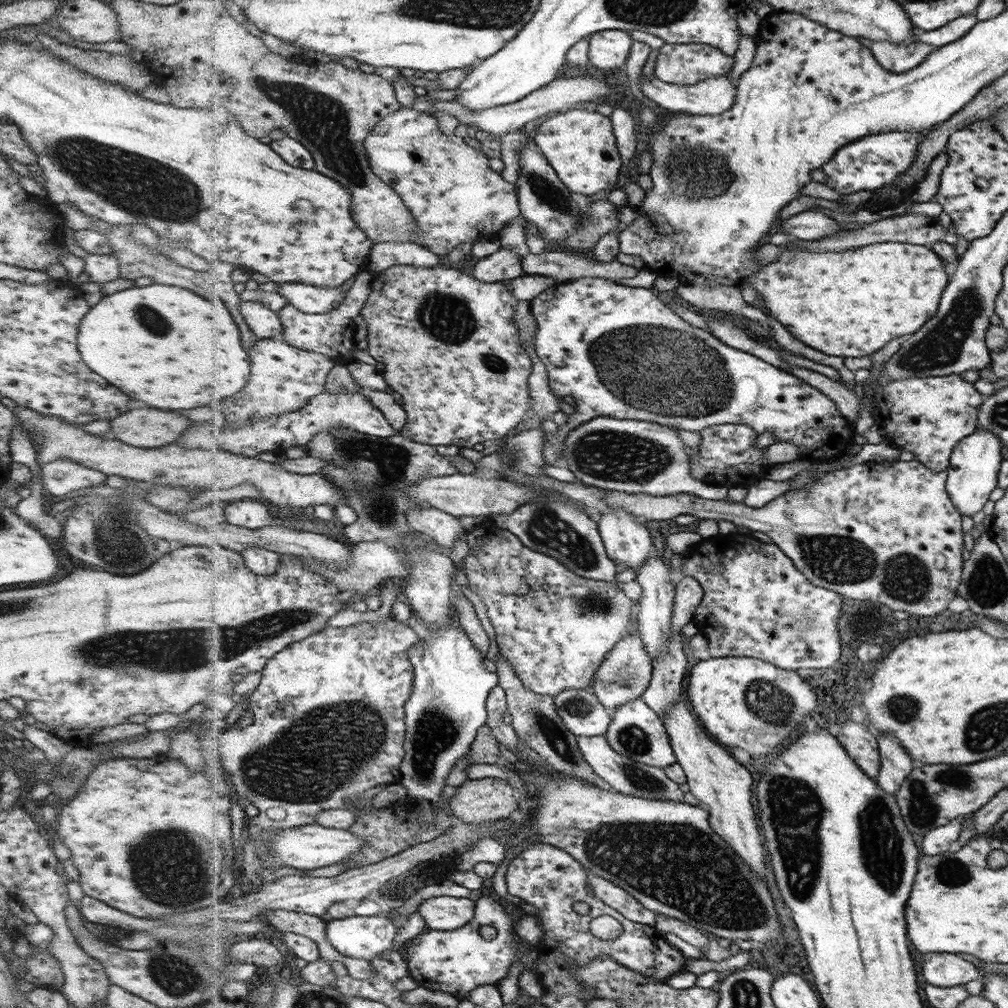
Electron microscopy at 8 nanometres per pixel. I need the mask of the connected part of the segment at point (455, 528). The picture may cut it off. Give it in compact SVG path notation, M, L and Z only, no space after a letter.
M428 507L408 510L408 524L422 533L432 535L441 545L454 548L457 538L466 530L462 527L458 516L444 512L439 508Z

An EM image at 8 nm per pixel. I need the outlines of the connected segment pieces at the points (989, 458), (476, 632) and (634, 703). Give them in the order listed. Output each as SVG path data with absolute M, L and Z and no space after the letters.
M977 429L966 439L957 444L952 454L948 468L948 482L945 487L957 505L957 509L966 516L970 516L980 510L986 504L990 492L996 488L998 468L1002 462L1002 441L993 432Z
M452 596L452 600L460 611L460 618L456 619L456 622L468 633L470 640L473 640L473 643L481 650L482 656L485 656L485 667L490 669L490 672L497 672L497 666L487 659L486 654L489 650L490 640L478 620L472 602L465 596Z
M641 696L616 707L613 716L613 723L610 724L605 736L622 756L658 768L669 767L677 762L677 755L673 751L673 745L663 720L658 718L658 715L641 699Z

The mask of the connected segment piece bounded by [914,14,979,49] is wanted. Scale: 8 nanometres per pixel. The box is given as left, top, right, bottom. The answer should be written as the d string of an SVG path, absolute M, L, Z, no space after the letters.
M972 14L951 20L936 30L923 31L921 28L916 28L914 31L915 39L917 42L931 44L937 49L962 38L975 24L978 24L978 21Z

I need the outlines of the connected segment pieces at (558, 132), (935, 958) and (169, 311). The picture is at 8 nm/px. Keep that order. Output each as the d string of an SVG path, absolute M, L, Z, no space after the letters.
M574 108L558 113L537 128L533 140L571 192L592 196L611 190L612 186L616 186L616 180L620 180L618 172L623 160L616 148L612 120L600 112Z
M933 953L924 961L922 976L928 984L939 987L965 985L982 975L976 965L952 953Z
M149 284L148 286L127 288L120 292L104 296L96 306L90 308L90 312L84 316L80 330L78 330L78 350L84 358L84 362L102 378L106 378L110 384L114 384L116 388L120 388L124 394L146 402L148 406L154 408L166 408L166 410L188 410L188 408L198 408L204 406L206 402L222 402L228 396L234 396L238 392L242 392L248 387L248 382L252 376L252 358L250 354L244 350L242 344L242 332L240 326L236 324L232 312L228 310L224 300L204 300L202 296L186 290L186 288L170 288L166 284Z

